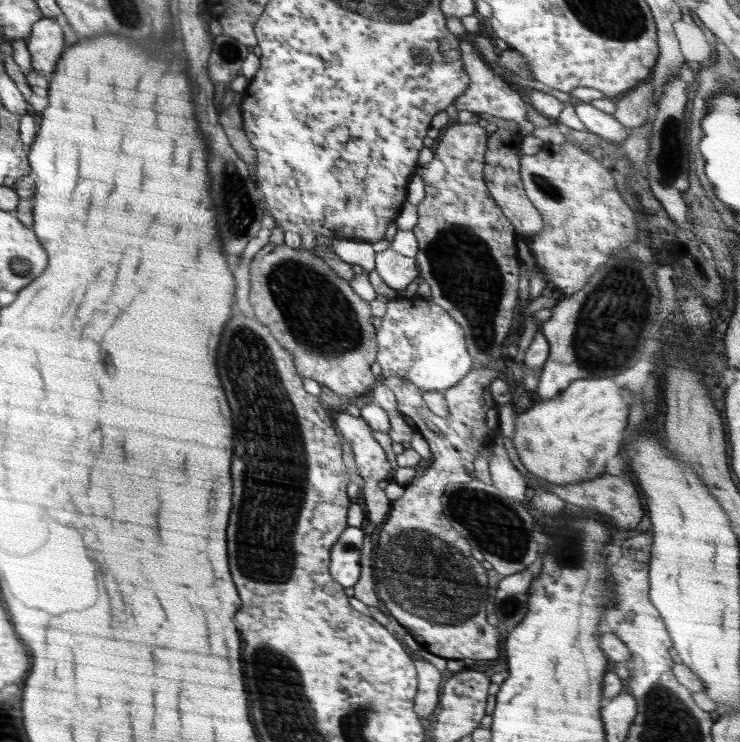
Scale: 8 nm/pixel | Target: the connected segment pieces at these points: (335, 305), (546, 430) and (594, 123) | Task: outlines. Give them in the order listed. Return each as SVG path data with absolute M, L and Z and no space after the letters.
M274 243L264 246L254 255L249 274L249 299L256 318L266 324L280 346L292 354L295 369L302 378L311 378L348 398L370 394L375 382L370 366L375 362L378 351L377 329L372 325L369 302L362 300L348 281L340 278L312 251L290 248L285 244L277 246Z
M614 377L578 379L560 396L533 402L525 412L516 415L516 430L512 436L522 464L535 478L557 485L603 475L608 458L619 453L622 433L627 427L630 402L622 390L614 383Z
M581 102L574 105L575 113L586 130L621 145L630 136L631 129L618 122L614 115L595 108L590 103Z

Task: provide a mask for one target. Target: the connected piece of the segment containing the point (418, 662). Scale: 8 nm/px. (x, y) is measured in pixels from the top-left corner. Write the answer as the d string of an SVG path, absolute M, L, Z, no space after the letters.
M415 656L415 668L417 670L418 692L414 698L414 708L419 718L428 719L439 706L441 689L441 672L430 662Z

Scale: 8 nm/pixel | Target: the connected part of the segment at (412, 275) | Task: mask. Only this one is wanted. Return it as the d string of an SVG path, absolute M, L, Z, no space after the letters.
M391 248L376 253L375 269L384 284L396 291L405 289L414 280L419 281L415 257L402 256Z

